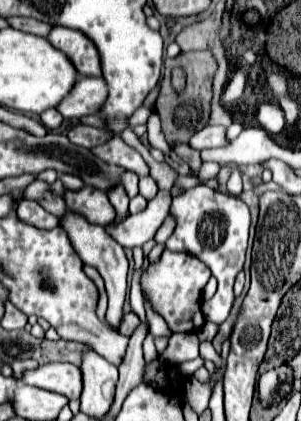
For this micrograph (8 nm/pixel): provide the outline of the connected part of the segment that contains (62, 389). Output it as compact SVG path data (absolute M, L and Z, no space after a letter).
M47 363L31 371L23 371L21 383L47 389L67 399L79 399L81 395L81 370L71 363Z

